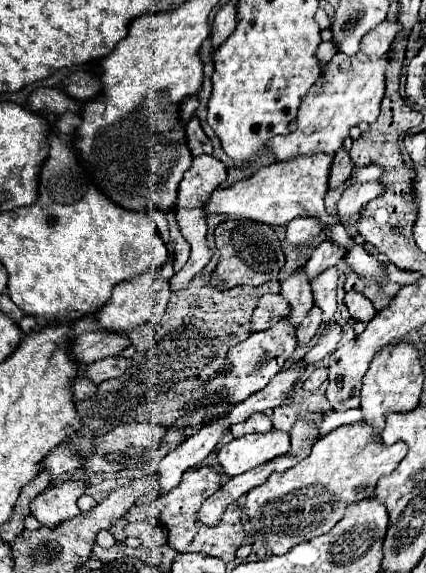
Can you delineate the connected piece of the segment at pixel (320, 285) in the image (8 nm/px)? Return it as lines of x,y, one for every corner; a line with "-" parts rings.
329,267
323,273
319,273
313,281
313,295
315,295
315,305
321,307
323,311
323,321
329,321
337,309
337,279
339,279
339,269

